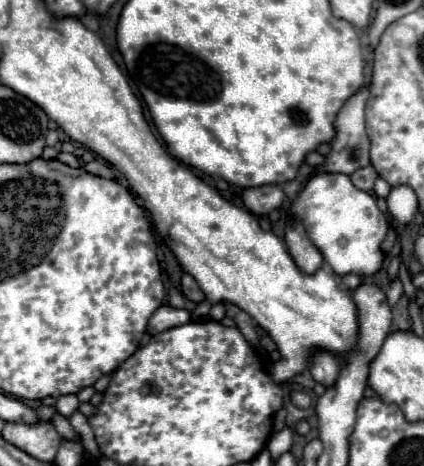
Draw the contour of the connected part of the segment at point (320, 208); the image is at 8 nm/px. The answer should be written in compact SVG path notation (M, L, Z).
M319 173L311 177L307 187L293 201L289 215L299 215L301 223L311 235L311 241L315 247L319 247L333 273L373 275L381 269L383 253L379 247L389 231L387 217L379 211L373 195L357 189L349 175Z

